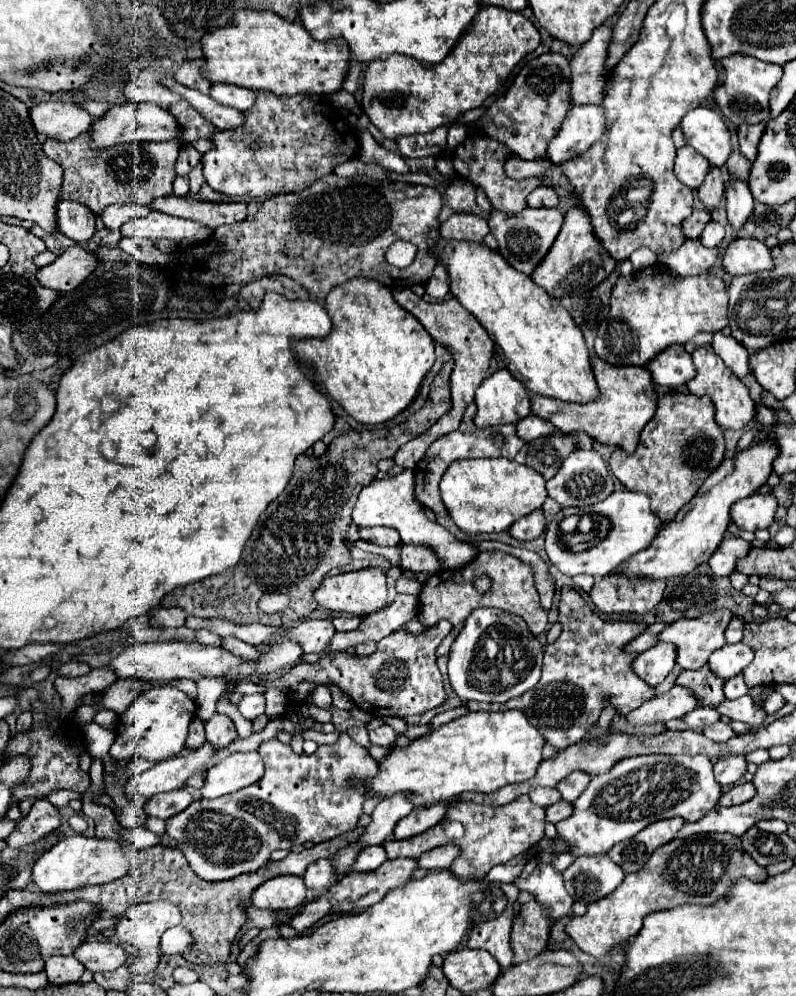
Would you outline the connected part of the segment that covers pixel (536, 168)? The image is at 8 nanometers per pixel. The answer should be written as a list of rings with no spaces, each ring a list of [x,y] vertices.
[[[510,156],[506,160],[506,174],[514,180],[522,180],[522,178],[530,178],[530,176],[540,176],[552,162],[548,158],[540,158],[540,160],[524,160],[520,156]]]

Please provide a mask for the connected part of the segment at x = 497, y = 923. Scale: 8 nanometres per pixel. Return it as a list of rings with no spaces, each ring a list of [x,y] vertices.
[[[502,884],[507,897],[506,908],[498,918],[490,918],[476,926],[468,936],[468,948],[478,948],[490,952],[502,968],[512,966],[512,948],[510,948],[510,930],[512,930],[514,911],[513,904],[520,890],[514,884]]]

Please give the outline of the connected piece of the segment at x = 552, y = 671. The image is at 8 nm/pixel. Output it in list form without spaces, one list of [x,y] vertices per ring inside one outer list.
[[[562,586],[558,610],[562,632],[554,644],[544,648],[540,682],[528,690],[528,694],[522,694],[504,706],[468,702],[468,708],[472,712],[520,708],[528,714],[530,722],[540,730],[540,734],[544,734],[548,744],[564,750],[570,744],[588,738],[592,724],[596,724],[600,712],[606,706],[606,700],[622,714],[628,714],[630,710],[636,710],[644,698],[652,698],[654,690],[642,678],[636,678],[636,674],[632,674],[630,664],[636,654],[620,654],[620,646],[636,638],[636,634],[640,634],[646,624],[604,622],[586,606],[582,596],[572,586]]]

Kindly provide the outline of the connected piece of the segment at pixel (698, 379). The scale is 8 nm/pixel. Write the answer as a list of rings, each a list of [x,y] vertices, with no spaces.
[[[710,344],[698,346],[692,352],[694,358],[694,366],[696,366],[696,376],[686,384],[688,390],[696,396],[704,396],[708,394],[714,402],[716,408],[716,422],[720,422],[722,428],[732,428],[732,430],[740,430],[744,428],[756,414],[756,404],[748,394],[748,388],[742,384],[742,380],[736,378],[736,374],[732,374],[732,370],[728,370],[728,366],[724,366],[722,358],[718,354],[714,354]]]

